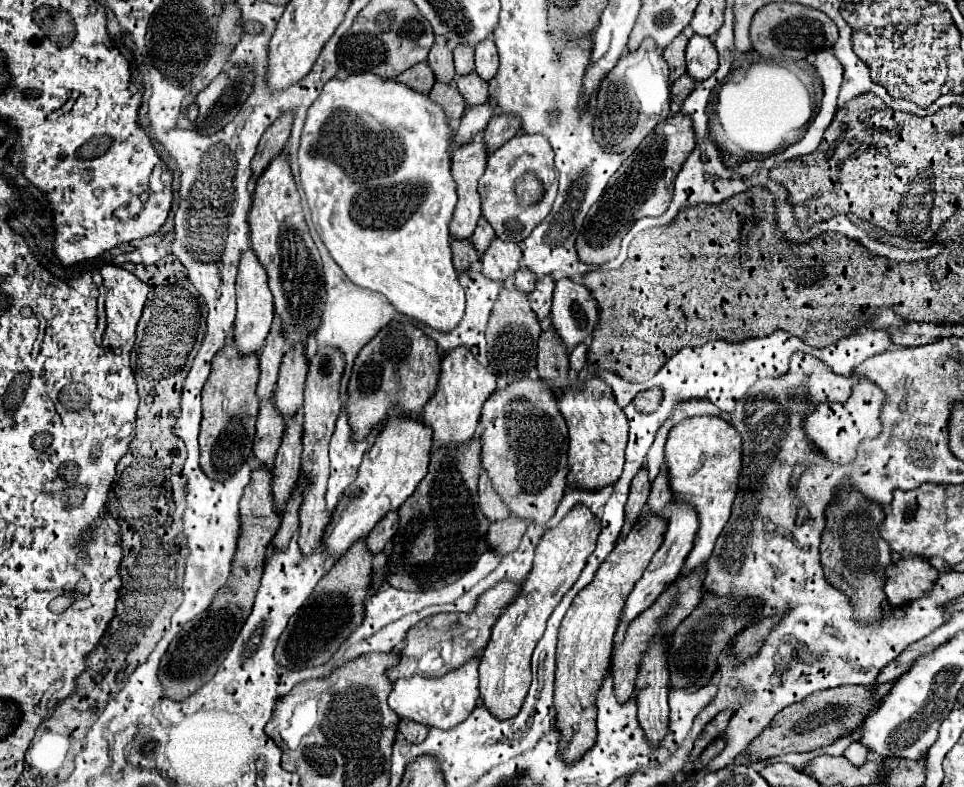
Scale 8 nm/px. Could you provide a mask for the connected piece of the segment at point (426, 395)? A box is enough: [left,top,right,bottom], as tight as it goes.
[349,321,441,439]

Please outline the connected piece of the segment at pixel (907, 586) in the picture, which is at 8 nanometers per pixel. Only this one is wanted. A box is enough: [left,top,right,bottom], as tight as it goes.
[885,557,939,607]

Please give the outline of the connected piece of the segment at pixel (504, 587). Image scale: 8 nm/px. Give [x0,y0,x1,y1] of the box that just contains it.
[387,581,521,681]

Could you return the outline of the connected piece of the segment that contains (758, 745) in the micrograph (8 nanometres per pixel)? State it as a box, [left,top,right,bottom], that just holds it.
[749,685,881,761]

